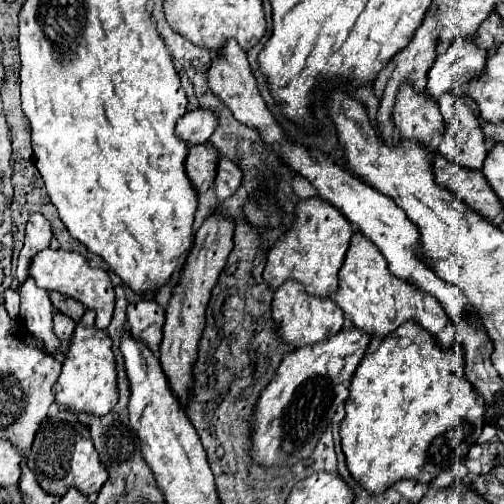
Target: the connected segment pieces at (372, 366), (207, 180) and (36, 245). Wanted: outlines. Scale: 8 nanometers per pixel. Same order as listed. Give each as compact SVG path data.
M411 320L385 336L385 340L359 362L345 402L347 416L341 422L341 446L353 478L357 478L369 494L379 494L385 486L393 486L403 478L429 484L439 472L463 460L469 448L477 444L477 436L481 436L485 424L485 402L473 392L473 384L465 378L463 368L465 352L459 340L453 348L445 350L437 338Z
M201 144L189 148L189 156L185 162L187 176L199 194L203 194L213 184L217 174L217 162L219 162L219 152L213 146Z
M33 214L27 222L27 230L25 230L25 246L21 248L19 254L19 264L17 264L17 280L19 286L29 278L29 266L33 256L39 250L45 250L51 242L51 226L49 222L41 216L41 214Z

